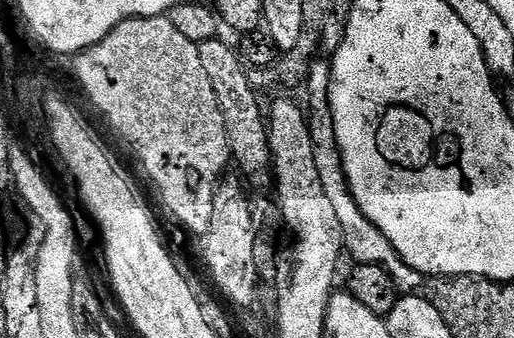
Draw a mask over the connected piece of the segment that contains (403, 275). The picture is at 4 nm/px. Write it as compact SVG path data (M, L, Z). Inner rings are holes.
M322 106L322 108L316 109L314 116L312 112L310 133L314 139L316 170L320 173L320 182L324 182L324 194L328 194L328 198L336 210L336 218L340 218L342 242L345 251L348 253L348 256L351 256L351 261L354 264L384 266L384 270L388 270L388 274L392 274L396 286L403 293L413 293L415 290L423 287L424 277L422 273L402 261L400 254L392 246L392 242L388 242L388 238L384 238L381 230L363 214L360 206L356 202L356 198L350 192L350 183L346 177L345 164L342 161L342 151L338 145L334 124L335 121L329 107Z

